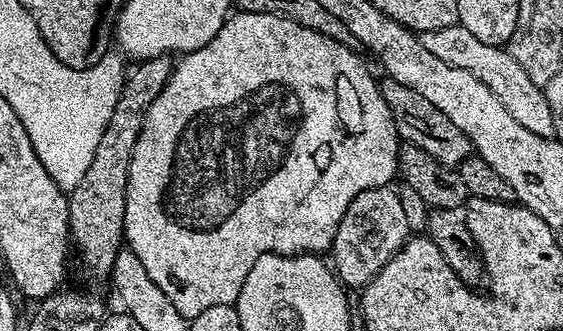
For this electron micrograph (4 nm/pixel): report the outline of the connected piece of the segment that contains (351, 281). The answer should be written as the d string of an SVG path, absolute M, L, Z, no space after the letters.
M393 188L360 191L360 195L356 195L356 199L348 203L348 211L344 211L344 219L340 219L336 227L328 257L343 286L358 291L382 270L388 259L392 259L402 250L410 236L408 222L404 217L403 208L400 207L400 199Z

